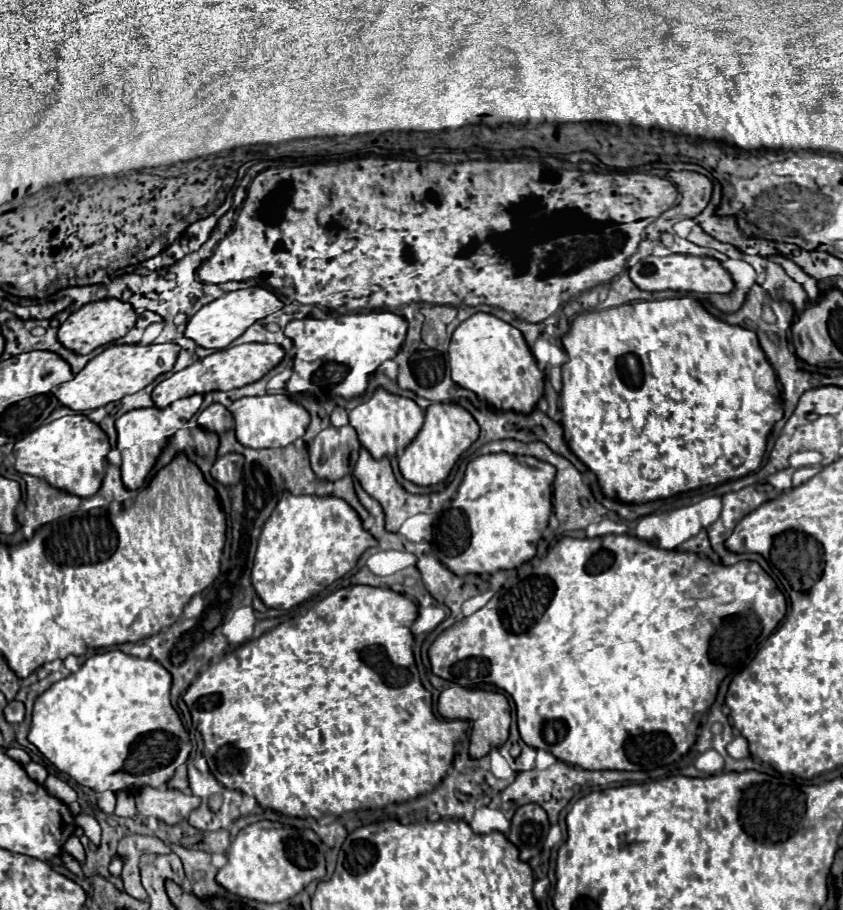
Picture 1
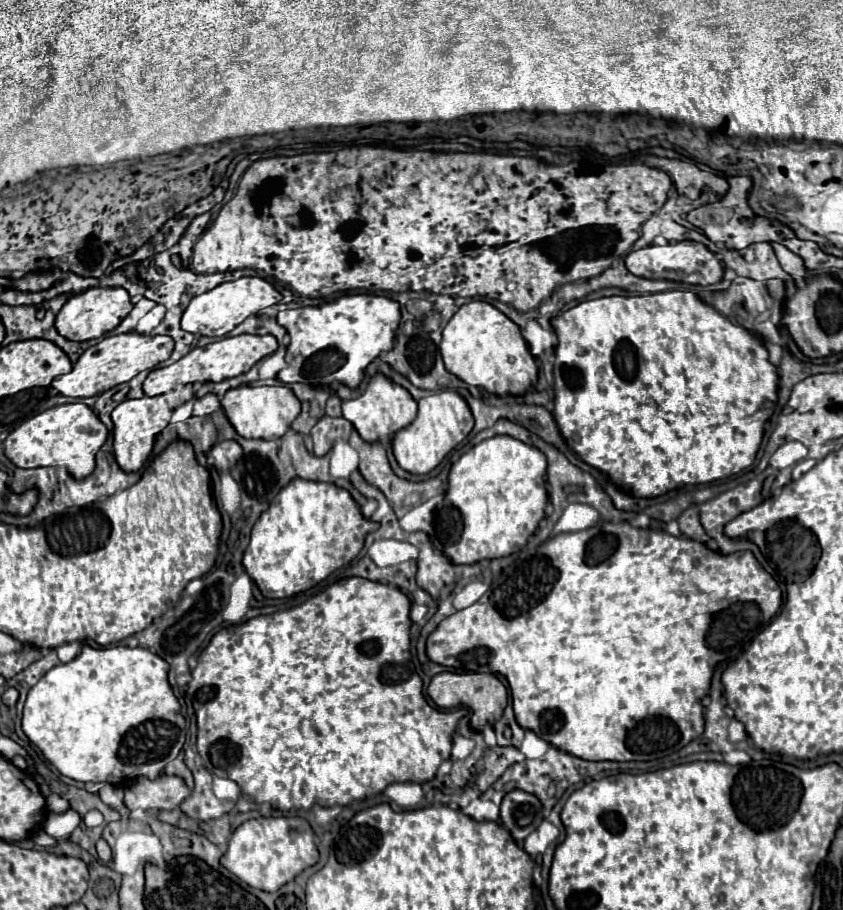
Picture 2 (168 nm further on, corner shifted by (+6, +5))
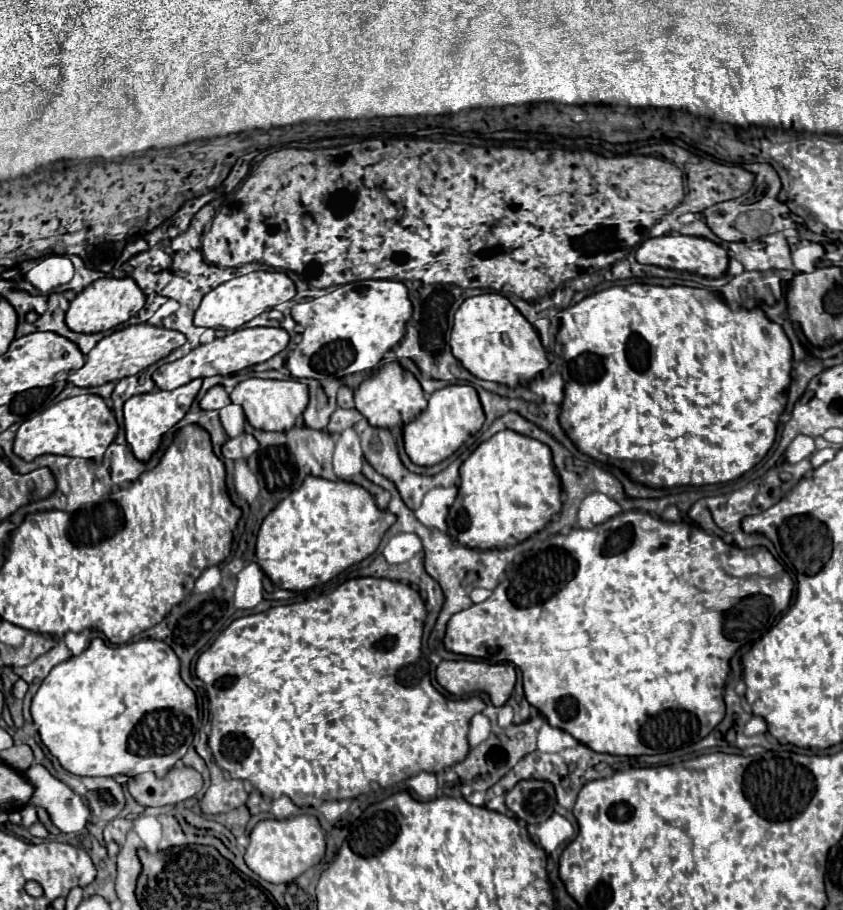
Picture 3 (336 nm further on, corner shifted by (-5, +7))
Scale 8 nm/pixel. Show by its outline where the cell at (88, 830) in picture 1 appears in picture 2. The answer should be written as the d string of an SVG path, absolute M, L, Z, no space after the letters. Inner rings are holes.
M50 794L46 796L46 804L48 804L48 810L50 812L56 812L56 814L64 814L70 810L70 802L58 794Z

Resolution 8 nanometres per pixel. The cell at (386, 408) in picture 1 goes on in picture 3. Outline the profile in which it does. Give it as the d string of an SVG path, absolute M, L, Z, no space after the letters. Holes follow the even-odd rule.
M387 362L371 378L363 380L355 390L355 408L369 420L371 426L393 428L405 426L413 418L417 418L427 408L427 396L409 370L401 368L399 362Z

